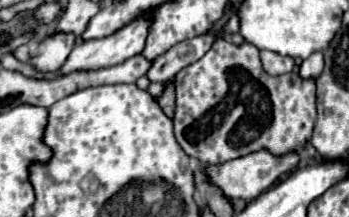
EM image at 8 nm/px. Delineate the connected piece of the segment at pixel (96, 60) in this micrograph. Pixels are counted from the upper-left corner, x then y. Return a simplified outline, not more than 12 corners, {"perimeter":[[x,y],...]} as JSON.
{"perimeter":[[136,17],[110,37],[82,41],[58,73],[102,69],[140,55],[150,31],[148,17]]}

